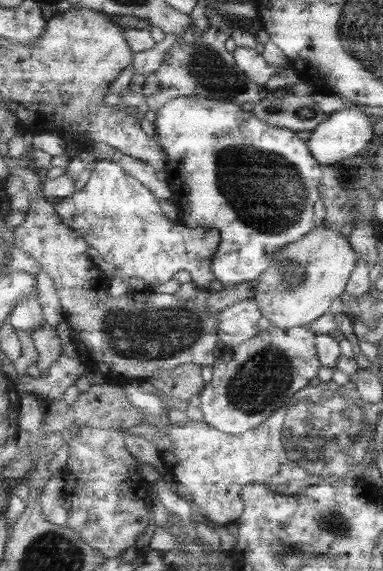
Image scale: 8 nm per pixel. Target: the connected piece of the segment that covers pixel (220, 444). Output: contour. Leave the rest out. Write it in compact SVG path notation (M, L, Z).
M286 408L275 411L262 425L258 425L250 431L241 435L231 435L213 428L200 417L193 420L188 419L186 424L166 424L163 430L156 426L143 425L130 431L140 436L149 438L159 446L161 455L166 464L165 471L169 471L180 485L184 486L188 493L193 496L194 501L201 507L201 512L216 523L217 526L228 526L236 524L240 516L244 514L244 504L241 498L241 490L246 485L266 485L266 488L283 496L299 495L306 488L322 483L320 476L310 476L304 468L300 468L296 462L286 458L286 448L282 444L282 424L286 418Z

